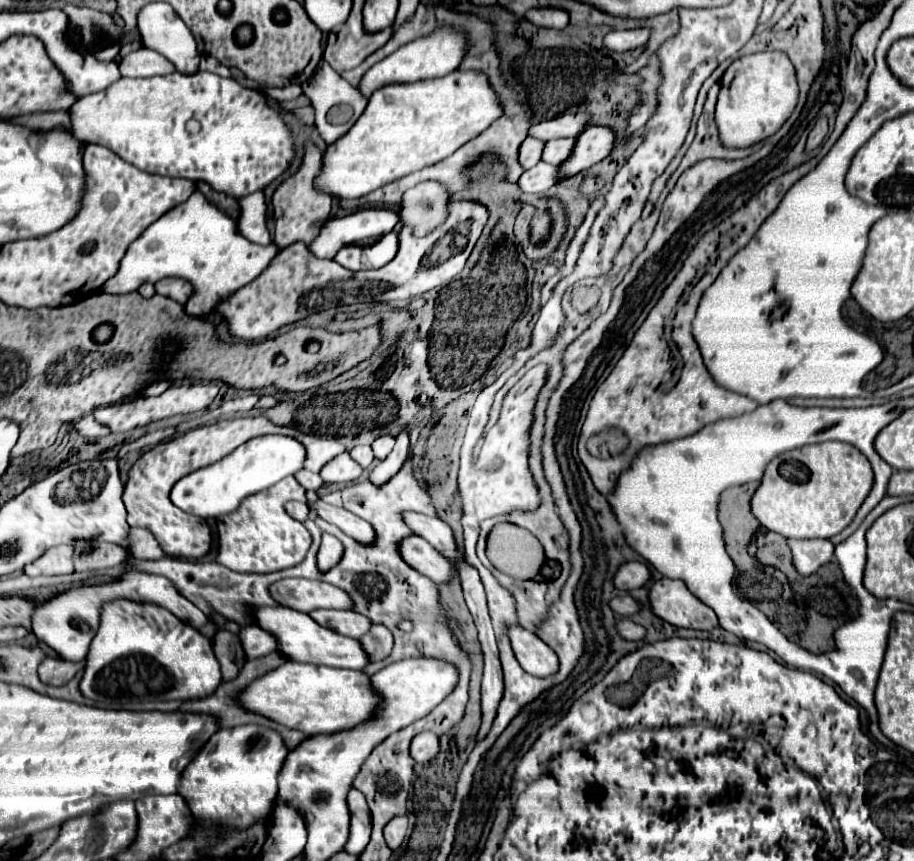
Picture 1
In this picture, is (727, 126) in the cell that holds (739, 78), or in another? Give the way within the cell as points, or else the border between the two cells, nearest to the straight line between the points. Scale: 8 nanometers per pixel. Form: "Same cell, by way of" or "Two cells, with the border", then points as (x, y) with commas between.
Same cell, by way of (731, 125)

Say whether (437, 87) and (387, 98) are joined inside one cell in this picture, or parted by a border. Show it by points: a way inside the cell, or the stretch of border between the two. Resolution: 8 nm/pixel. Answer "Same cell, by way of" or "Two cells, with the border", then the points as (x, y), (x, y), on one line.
Same cell, by way of (412, 91)

